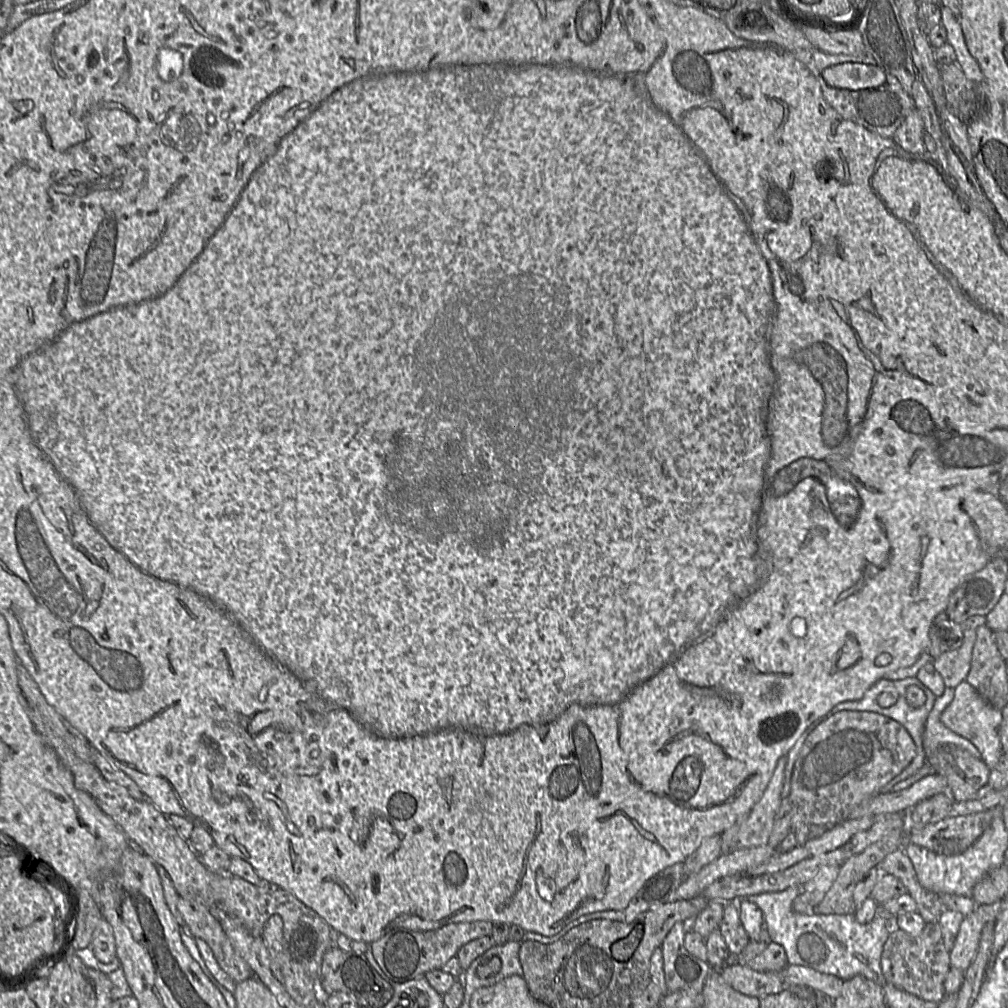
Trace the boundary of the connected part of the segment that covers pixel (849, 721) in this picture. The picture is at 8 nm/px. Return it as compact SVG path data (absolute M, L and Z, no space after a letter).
M843 710L828 717L808 735L794 765L791 777L791 790L788 796L792 804L791 832L793 832L797 825L802 823L808 825L834 826L848 820L849 814L853 809L879 794L881 789L894 777L899 775L910 764L915 756L916 745L909 732L902 724L889 717L872 711L853 710Z

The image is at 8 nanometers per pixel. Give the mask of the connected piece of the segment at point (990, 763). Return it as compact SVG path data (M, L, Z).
M963 681L954 688L954 698L941 714L941 722L954 733L972 742L979 750L981 760L992 770L1002 754L1000 725L1002 710L992 707L968 682Z

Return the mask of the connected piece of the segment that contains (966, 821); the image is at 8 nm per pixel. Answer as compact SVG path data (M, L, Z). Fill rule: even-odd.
M1001 807L956 817L947 817L939 822L929 824L918 831L910 831L908 841L942 855L956 855L968 849L991 824L996 816L1002 816Z

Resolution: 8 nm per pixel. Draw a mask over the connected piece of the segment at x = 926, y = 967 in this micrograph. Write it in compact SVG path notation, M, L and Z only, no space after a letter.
M938 920L926 923L918 936L892 927L881 954L881 970L885 983L890 983L922 1000L939 1003L946 996L944 981L950 967L949 953L944 946Z

